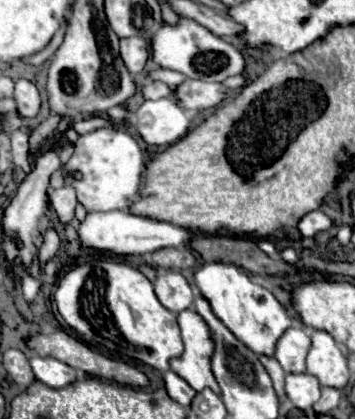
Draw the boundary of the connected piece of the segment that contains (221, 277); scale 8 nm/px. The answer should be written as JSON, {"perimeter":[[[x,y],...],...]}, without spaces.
{"perimeter":[[[206,263],[202,265],[196,275],[196,285],[200,293],[210,301],[214,315],[256,355],[274,355],[276,341],[282,337],[282,333],[290,327],[290,317],[286,309],[278,303],[278,299],[264,289],[262,285],[256,285],[244,275],[240,269],[228,263]]]}

